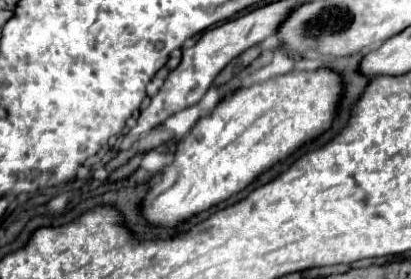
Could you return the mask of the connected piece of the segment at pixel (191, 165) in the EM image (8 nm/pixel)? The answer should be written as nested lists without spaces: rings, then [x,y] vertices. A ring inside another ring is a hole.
[[[318,68],[312,72],[294,70],[282,76],[274,76],[266,82],[254,84],[250,88],[236,90],[230,98],[222,100],[214,108],[212,116],[198,120],[192,132],[172,148],[174,162],[168,168],[164,168],[160,184],[152,186],[150,192],[146,194],[144,216],[148,218],[150,224],[156,226],[176,226],[184,218],[204,212],[210,206],[230,198],[232,194],[238,194],[270,166],[288,158],[302,144],[328,130],[334,120],[340,94],[342,94],[340,76],[326,68]]]

